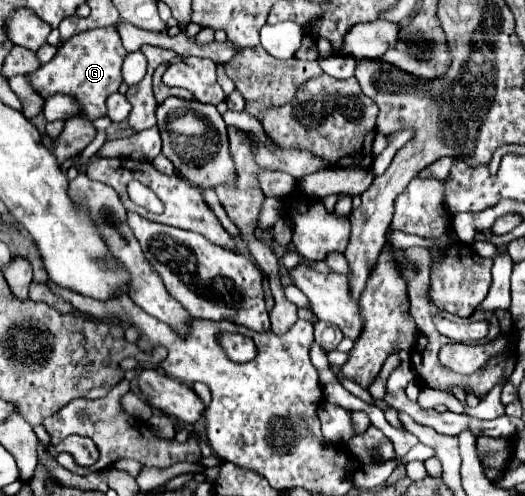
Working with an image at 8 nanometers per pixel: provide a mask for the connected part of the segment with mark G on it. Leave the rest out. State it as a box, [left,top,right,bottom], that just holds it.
[27,26,125,120]

